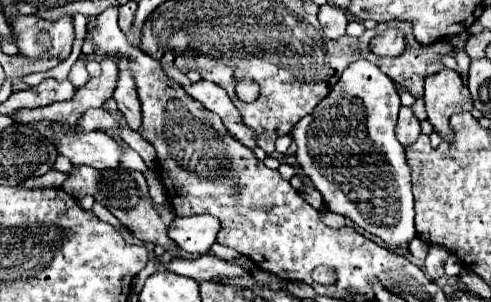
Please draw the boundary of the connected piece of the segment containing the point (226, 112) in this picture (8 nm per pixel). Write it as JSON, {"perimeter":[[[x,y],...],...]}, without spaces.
{"perimeter":[[[159,62],[161,70],[175,80],[185,92],[189,92],[191,98],[199,100],[207,110],[215,112],[227,126],[227,130],[245,146],[249,146],[251,150],[257,148],[257,134],[253,134],[253,130],[249,126],[245,126],[239,110],[233,106],[231,98],[225,94],[225,90],[221,90],[217,84],[207,82],[207,80],[199,80],[199,82],[191,82],[179,68],[171,66],[171,64],[163,64]]]}

